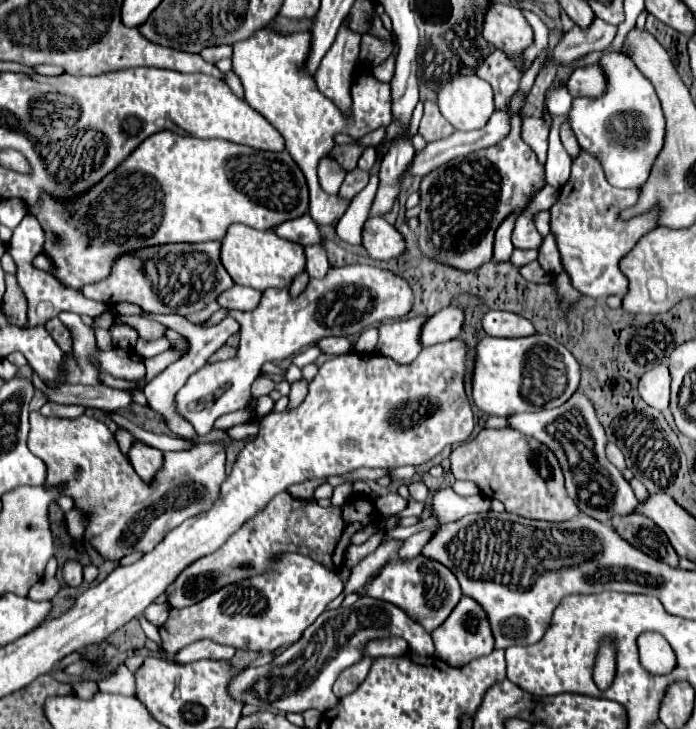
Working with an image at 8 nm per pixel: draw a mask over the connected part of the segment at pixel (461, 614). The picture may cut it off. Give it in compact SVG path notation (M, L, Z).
M462 597L460 603L454 607L450 617L432 631L432 639L436 645L436 657L446 661L452 667L462 667L476 657L484 657L494 651L494 635L490 629L490 621L486 611L478 601L472 597Z

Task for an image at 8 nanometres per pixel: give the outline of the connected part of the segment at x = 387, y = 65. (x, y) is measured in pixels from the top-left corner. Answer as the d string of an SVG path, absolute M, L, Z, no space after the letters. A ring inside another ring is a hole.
M393 33L392 36L395 42L393 53L384 62L372 69L373 75L382 82L390 82L395 72L395 62L398 54L398 43Z

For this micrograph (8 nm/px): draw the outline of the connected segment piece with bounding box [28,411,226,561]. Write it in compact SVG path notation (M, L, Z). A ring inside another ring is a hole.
M30 411L30 435L28 447L34 455L38 455L48 465L46 485L64 485L64 495L74 497L76 507L90 515L90 525L86 527L84 539L96 547L106 559L122 559L132 551L148 553L154 549L168 531L184 523L188 517L206 511L220 493L220 485L226 479L224 461L226 461L226 443L224 441L204 441L188 451L164 453L164 467L152 485L142 483L142 479L132 471L132 465L120 453L114 435L108 431L104 423L92 419L88 415L80 415L76 419L62 417L44 417L40 411Z

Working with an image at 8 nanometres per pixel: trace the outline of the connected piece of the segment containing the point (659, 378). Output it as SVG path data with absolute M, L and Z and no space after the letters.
M660 365L652 371L648 371L638 385L640 397L654 409L658 411L668 411L670 409L670 371L666 365Z

